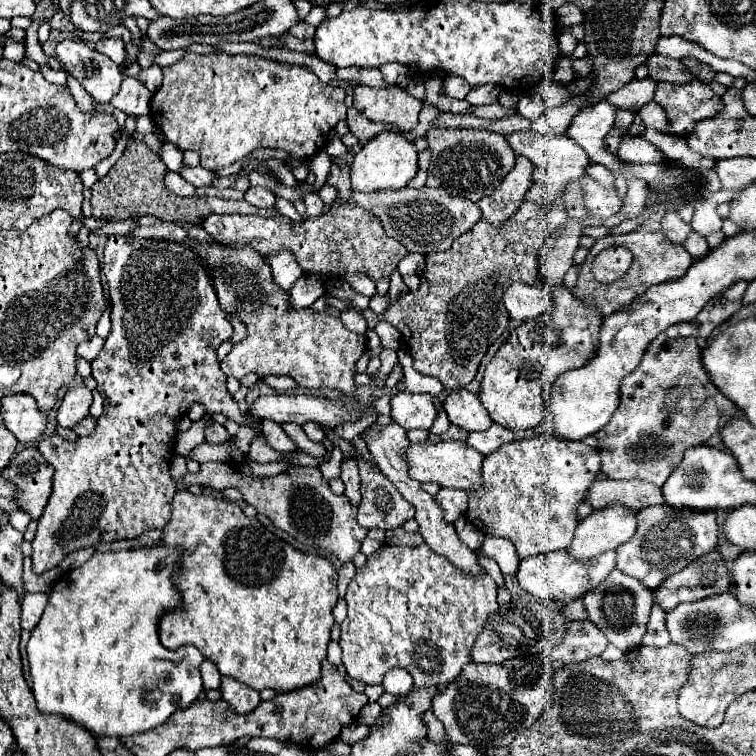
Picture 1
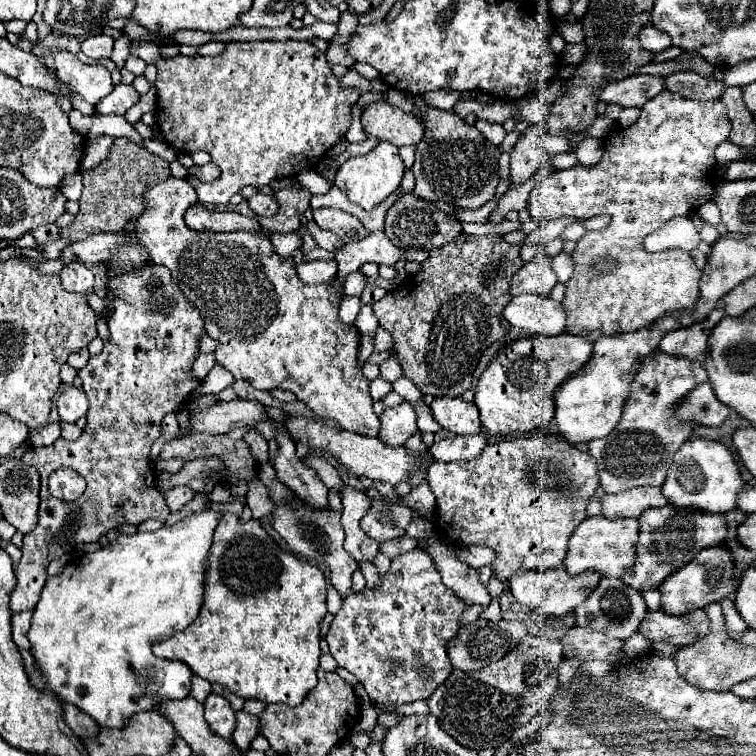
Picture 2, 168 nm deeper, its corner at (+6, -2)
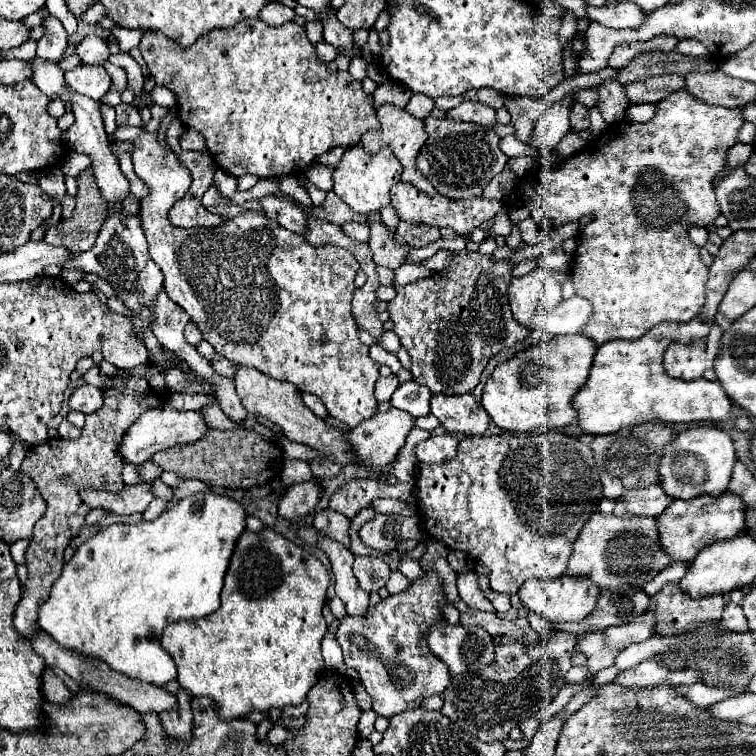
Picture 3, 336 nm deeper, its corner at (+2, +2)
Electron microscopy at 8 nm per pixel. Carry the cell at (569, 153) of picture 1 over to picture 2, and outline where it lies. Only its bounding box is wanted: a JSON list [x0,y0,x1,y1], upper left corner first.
[475,120,505,146]

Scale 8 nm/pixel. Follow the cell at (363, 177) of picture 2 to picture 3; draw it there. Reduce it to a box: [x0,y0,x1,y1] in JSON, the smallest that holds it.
[333,146,401,214]

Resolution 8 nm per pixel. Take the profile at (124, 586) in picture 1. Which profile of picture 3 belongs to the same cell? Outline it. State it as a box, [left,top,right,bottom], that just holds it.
[37,492,243,688]

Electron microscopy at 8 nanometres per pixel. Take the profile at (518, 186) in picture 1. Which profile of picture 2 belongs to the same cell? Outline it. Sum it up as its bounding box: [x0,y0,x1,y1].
[511,122,549,184]

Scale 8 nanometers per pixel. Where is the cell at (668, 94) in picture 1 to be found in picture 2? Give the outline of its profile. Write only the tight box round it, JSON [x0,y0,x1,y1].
[529,90,729,342]

